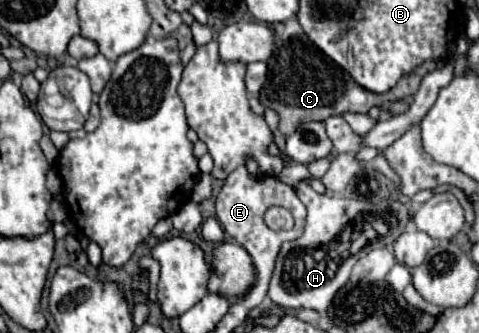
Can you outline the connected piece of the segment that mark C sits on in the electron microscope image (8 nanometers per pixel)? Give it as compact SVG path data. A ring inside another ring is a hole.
M306 35L292 37L276 49L272 59L268 61L268 81L260 91L262 105L278 111L280 131L284 135L294 133L298 125L308 121L326 121L328 117L344 113L368 113L372 107L382 107L392 101L404 99L406 95L414 95L422 77L436 69L434 61L424 61L416 71L404 75L388 93L376 95L362 89L354 79L350 79L350 75L340 65L326 57L318 47L304 47L304 37Z

